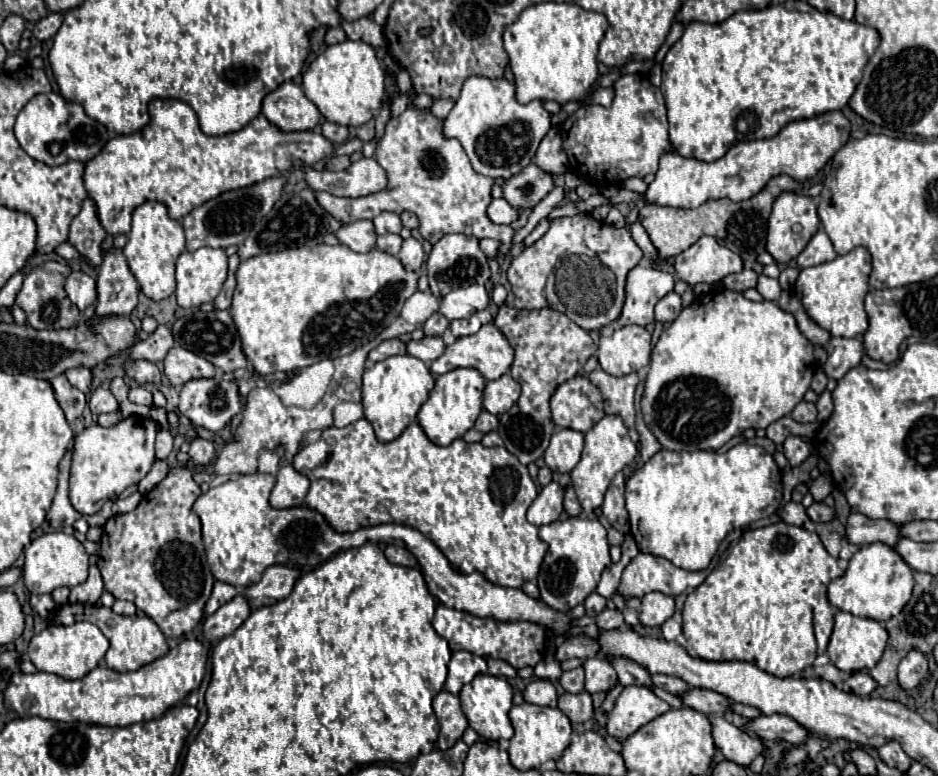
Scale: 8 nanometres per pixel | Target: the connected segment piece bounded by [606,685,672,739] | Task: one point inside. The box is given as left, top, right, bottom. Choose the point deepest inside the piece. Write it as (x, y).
(636, 706)

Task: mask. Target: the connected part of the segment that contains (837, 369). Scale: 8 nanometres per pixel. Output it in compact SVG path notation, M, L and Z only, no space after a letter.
M832 337L825 346L828 354L822 369L828 379L842 379L852 367L860 365L864 355L864 345L860 339L846 339L846 337Z

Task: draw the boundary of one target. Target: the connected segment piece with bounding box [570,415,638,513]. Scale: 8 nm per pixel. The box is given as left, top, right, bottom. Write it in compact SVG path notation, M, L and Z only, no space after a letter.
M606 415L602 417L586 435L584 435L584 451L582 451L582 459L580 463L572 469L570 477L572 477L572 485L574 491L578 495L580 505L584 507L584 513L592 513L594 509L598 509L604 501L604 493L608 489L608 485L612 483L614 475L618 471L622 471L624 467L628 467L634 457L636 457L638 449L632 443L626 425L622 423L620 415Z

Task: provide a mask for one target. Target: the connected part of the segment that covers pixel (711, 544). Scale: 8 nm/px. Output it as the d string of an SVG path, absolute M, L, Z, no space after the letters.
M738 443L734 445L730 451L722 453L722 455L716 455L714 451L668 451L668 449L662 449L658 451L644 467L640 467L628 481L626 481L626 509L630 513L630 525L632 525L632 537L634 541L638 543L638 549L642 553L650 553L654 557L662 557L670 563L674 563L676 567L682 567L686 571L704 571L708 569L708 565L712 563L716 551L718 551L718 545L724 541L724 537L728 533L732 533L734 529L740 529L744 525L750 525L752 521L758 521L758 519L764 519L764 517L770 517L782 503L782 493L784 493L784 485L782 485L782 473L776 465L776 459L772 453L768 453L764 447L758 447L758 445L750 445L750 443Z

